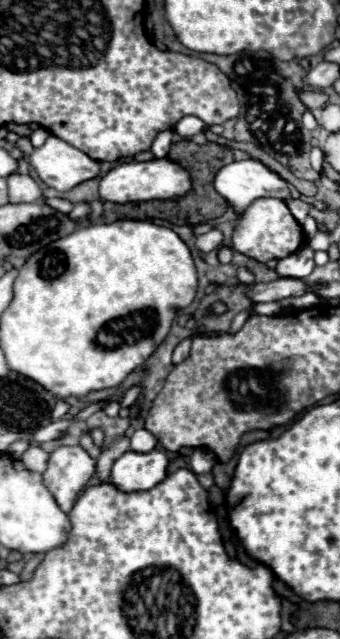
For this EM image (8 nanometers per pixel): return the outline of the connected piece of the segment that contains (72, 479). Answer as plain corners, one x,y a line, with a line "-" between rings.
60,446
50,454
42,478
60,510
68,514
94,472
96,460
82,446

